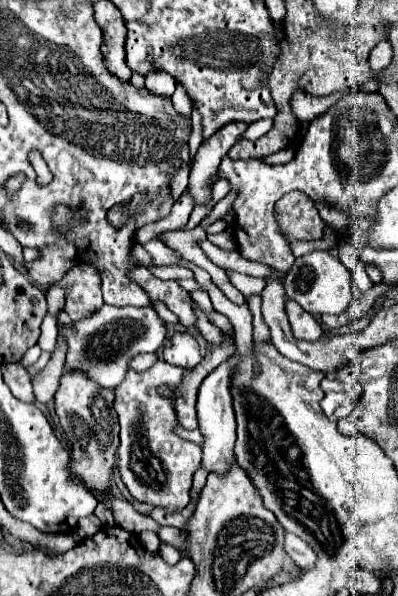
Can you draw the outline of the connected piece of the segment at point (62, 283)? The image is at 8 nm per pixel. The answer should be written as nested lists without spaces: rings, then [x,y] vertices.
[[[73,265],[59,281],[53,283],[53,287],[67,289],[67,303],[65,311],[71,319],[85,317],[87,313],[93,313],[91,309],[97,309],[97,305],[103,305],[101,301],[101,279],[97,277],[97,269],[93,265]]]

